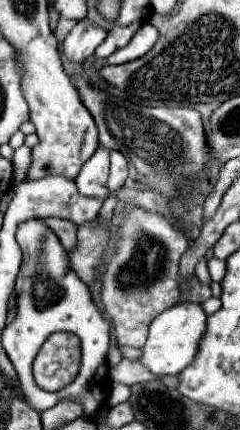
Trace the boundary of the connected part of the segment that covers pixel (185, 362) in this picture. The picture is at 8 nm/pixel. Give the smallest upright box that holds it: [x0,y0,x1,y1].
[140,303,206,375]

